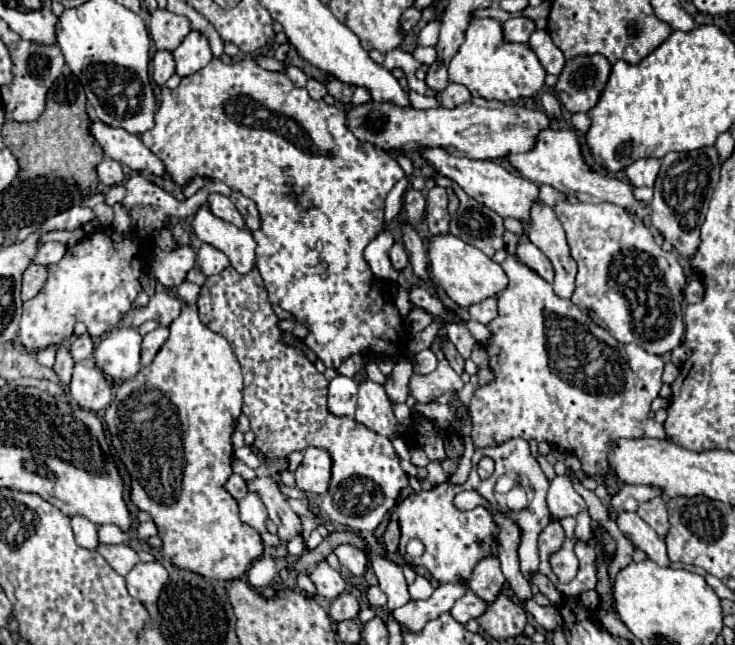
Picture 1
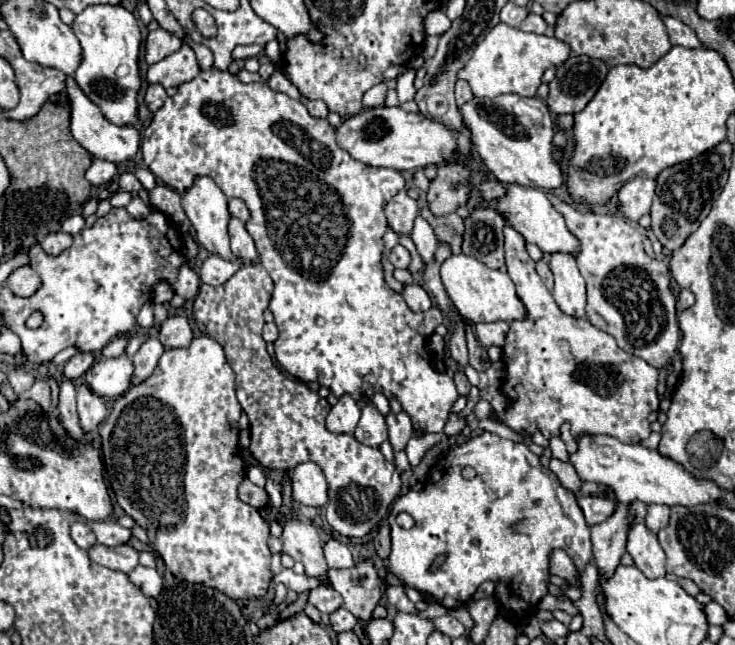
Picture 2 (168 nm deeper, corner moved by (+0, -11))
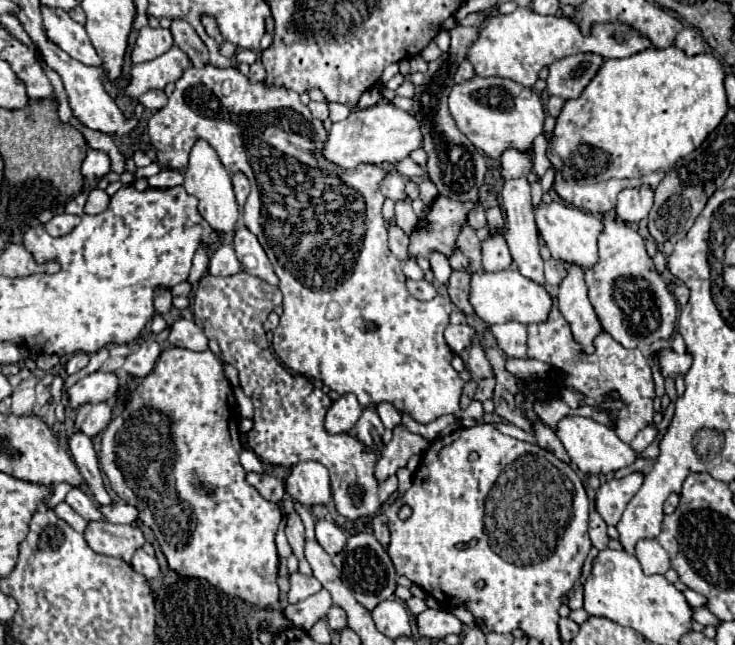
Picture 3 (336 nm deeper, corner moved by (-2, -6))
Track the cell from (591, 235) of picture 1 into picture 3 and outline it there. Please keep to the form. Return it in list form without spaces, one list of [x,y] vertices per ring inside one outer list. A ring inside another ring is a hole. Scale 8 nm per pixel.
[[[603,215],[601,225],[599,261],[585,269],[589,299],[601,327],[627,349],[645,351],[657,339],[671,339],[677,321],[677,299],[655,269],[643,237],[635,227],[631,227],[631,223],[625,223],[619,217]]]

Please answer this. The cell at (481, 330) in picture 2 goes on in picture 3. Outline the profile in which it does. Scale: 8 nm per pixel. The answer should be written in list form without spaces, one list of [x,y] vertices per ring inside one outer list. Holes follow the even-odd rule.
[[[517,321],[491,325],[491,333],[497,339],[499,349],[507,357],[525,357],[525,339],[527,339],[525,325],[517,323]]]

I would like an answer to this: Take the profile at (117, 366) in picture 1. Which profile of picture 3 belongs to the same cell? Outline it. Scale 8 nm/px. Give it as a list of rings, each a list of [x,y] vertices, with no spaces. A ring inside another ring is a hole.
[[[95,371],[79,379],[69,387],[69,405],[79,407],[81,403],[99,403],[115,397],[119,393],[119,377],[111,371]]]

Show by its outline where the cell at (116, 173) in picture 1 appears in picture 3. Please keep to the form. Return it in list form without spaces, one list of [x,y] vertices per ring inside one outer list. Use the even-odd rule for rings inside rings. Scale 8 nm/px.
[[[89,151],[87,157],[83,159],[83,167],[81,167],[81,173],[85,175],[85,179],[103,179],[107,173],[111,171],[111,161],[107,157],[107,153],[103,151]]]

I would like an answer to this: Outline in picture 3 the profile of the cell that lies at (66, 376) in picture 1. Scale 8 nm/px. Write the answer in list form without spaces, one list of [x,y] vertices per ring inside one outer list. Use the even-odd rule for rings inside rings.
[[[73,431],[73,435],[69,437],[69,449],[71,449],[75,465],[79,467],[81,475],[85,477],[85,481],[89,485],[89,491],[93,493],[95,501],[99,501],[103,505],[111,503],[111,497],[103,487],[103,479],[101,479],[101,471],[99,471],[99,463],[95,457],[91,439],[81,431]]]

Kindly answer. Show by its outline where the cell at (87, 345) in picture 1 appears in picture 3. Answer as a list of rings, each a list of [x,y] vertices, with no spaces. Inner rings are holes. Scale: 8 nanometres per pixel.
[[[79,351],[79,353],[75,353],[75,355],[71,355],[71,357],[67,359],[65,371],[67,371],[67,375],[73,375],[73,373],[77,373],[79,369],[83,369],[87,363],[89,363],[89,355]]]

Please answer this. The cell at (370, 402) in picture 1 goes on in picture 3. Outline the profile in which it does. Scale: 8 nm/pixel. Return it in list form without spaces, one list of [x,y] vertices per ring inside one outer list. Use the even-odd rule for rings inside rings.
[[[365,407],[363,409],[363,415],[359,417],[357,425],[355,425],[355,435],[359,437],[359,441],[367,447],[367,449],[373,449],[373,451],[381,451],[383,449],[383,441],[381,441],[381,435],[385,431],[375,407]]]

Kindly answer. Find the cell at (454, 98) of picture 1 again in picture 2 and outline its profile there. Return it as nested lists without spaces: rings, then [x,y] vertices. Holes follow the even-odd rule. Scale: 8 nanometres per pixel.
[[[457,80],[457,84],[455,84],[455,98],[457,98],[457,106],[463,106],[465,102],[469,102],[473,98],[471,86],[465,80]]]

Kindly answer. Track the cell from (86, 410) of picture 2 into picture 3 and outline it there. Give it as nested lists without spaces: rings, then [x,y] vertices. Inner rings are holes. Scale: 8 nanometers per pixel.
[[[85,403],[77,409],[75,429],[83,431],[89,437],[101,433],[111,421],[111,407],[107,403]]]

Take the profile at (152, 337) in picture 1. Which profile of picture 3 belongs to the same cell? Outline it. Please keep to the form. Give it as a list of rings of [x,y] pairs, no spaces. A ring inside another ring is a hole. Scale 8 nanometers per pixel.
[[[147,339],[139,345],[139,349],[135,349],[129,357],[125,357],[125,365],[123,369],[131,375],[131,377],[139,377],[143,379],[145,375],[151,373],[151,369],[155,367],[157,359],[159,359],[161,347],[155,339]]]

